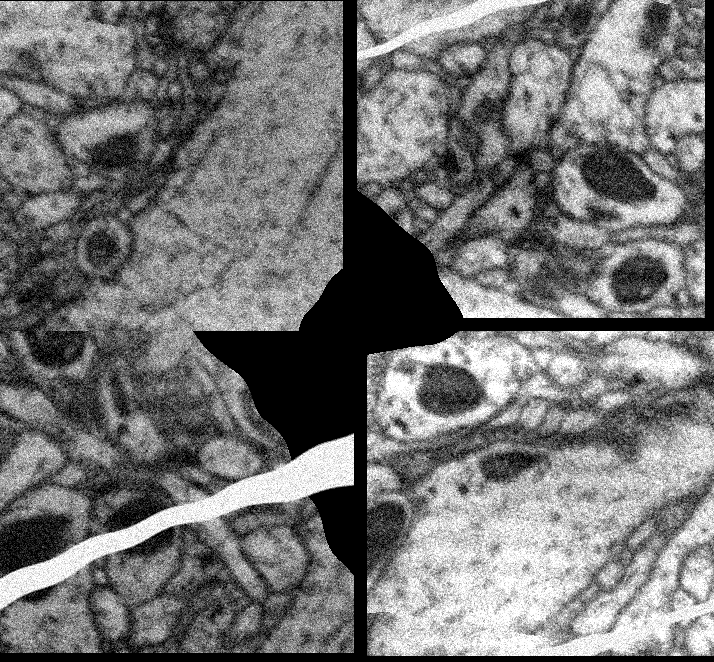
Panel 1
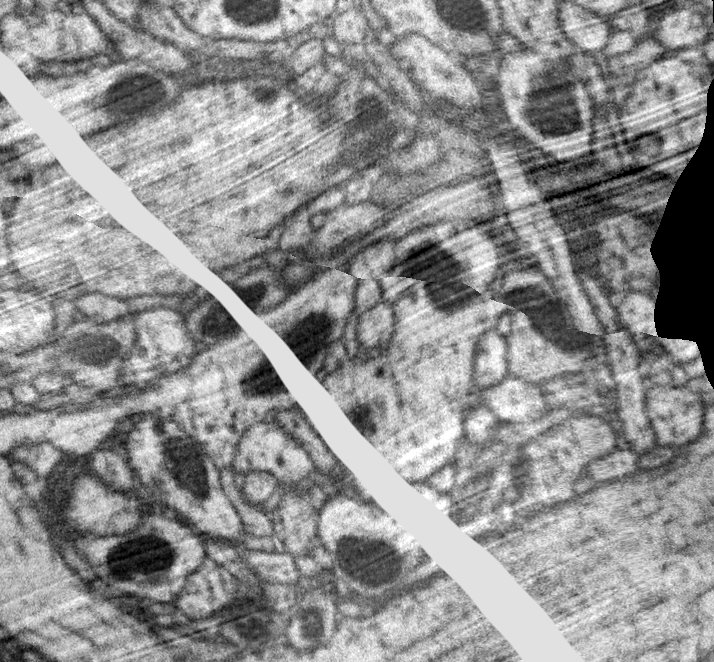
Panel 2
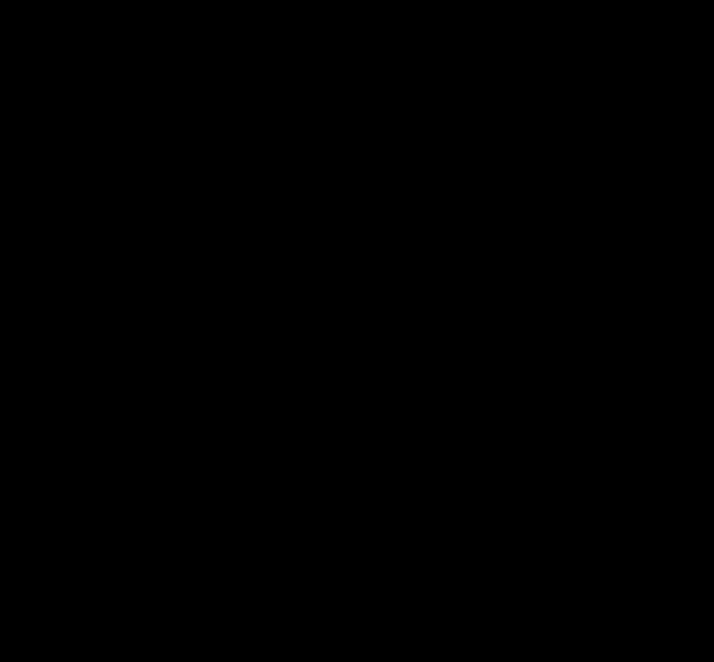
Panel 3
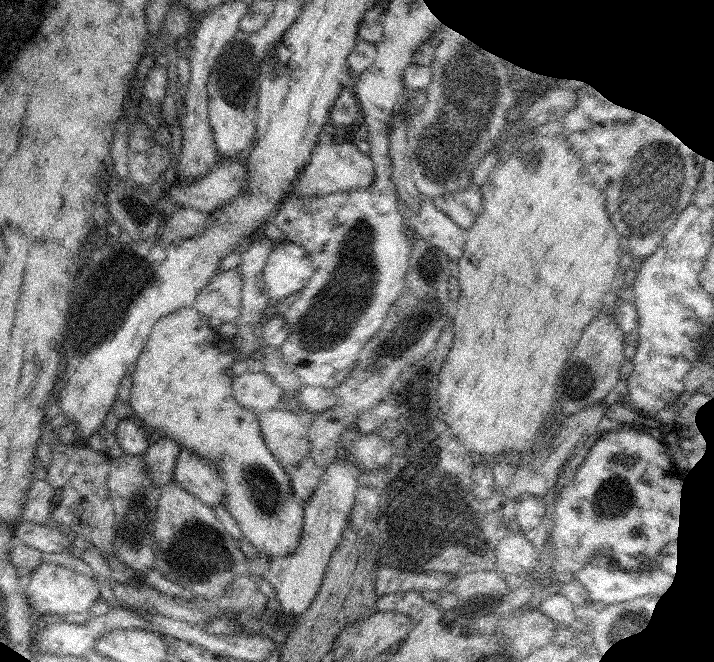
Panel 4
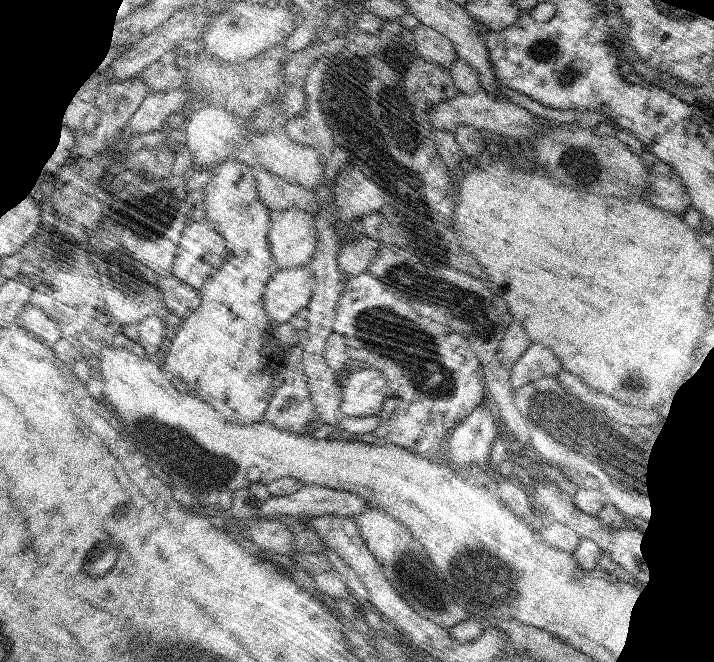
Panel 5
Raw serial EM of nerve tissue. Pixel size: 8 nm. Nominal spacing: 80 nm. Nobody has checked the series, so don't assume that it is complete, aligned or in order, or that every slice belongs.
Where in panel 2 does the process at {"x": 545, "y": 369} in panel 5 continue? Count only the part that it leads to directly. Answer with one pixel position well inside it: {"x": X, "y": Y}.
{"x": 98, "y": 306}

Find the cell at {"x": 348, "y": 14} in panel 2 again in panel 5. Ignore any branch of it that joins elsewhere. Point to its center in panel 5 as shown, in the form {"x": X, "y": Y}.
{"x": 436, "y": 48}

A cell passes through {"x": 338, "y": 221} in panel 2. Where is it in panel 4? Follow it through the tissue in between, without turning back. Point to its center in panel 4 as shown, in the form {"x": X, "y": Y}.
{"x": 296, "y": 584}

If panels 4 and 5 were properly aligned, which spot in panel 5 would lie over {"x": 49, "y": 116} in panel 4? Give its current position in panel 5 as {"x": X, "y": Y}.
{"x": 201, "y": 601}

